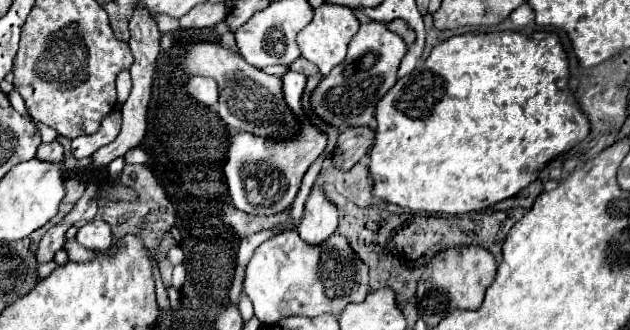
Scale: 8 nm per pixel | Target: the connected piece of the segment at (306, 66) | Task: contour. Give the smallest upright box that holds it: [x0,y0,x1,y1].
[290,57,318,77]

